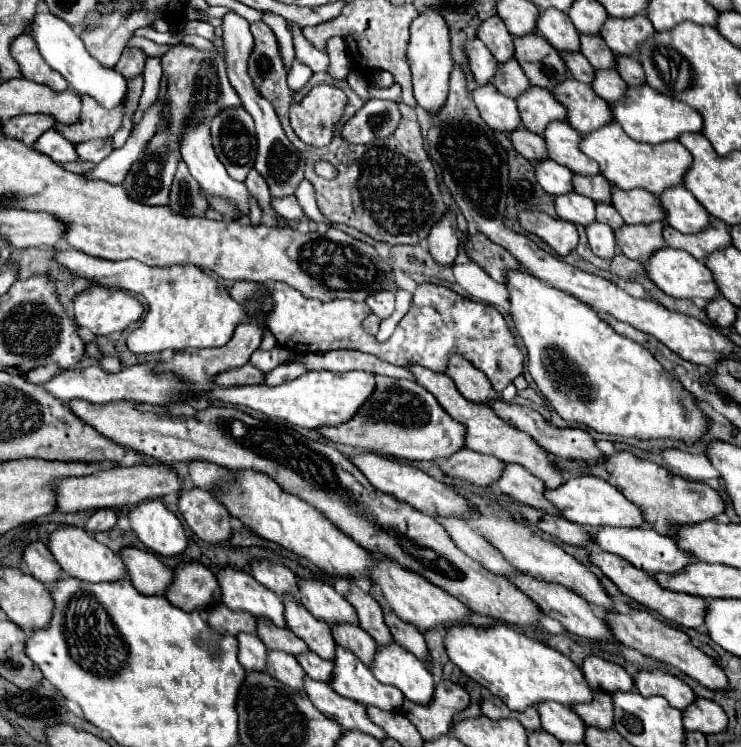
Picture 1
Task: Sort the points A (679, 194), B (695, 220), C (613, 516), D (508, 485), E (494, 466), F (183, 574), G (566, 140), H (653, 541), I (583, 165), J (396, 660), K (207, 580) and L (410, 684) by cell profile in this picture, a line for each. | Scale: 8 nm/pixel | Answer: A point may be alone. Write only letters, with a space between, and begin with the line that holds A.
A B
C
D
E
F K
G I
H
J L

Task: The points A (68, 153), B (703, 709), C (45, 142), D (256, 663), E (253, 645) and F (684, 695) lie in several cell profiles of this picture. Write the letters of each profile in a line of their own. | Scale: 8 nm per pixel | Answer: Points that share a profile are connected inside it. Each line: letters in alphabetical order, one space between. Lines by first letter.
A C
B
D E
F

